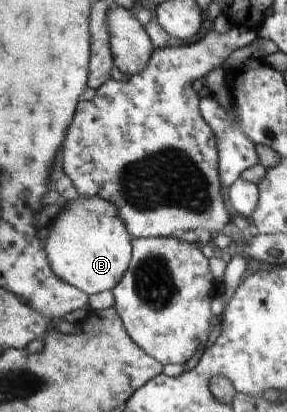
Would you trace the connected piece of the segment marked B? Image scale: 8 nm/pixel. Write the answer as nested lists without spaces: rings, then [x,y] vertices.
[[[81,197],[69,202],[46,228],[47,234],[42,240],[49,258],[49,266],[59,278],[64,279],[71,286],[85,291],[85,294],[97,294],[103,290],[111,290],[125,274],[132,257],[132,244],[129,231],[119,216],[117,207],[101,197]]]

